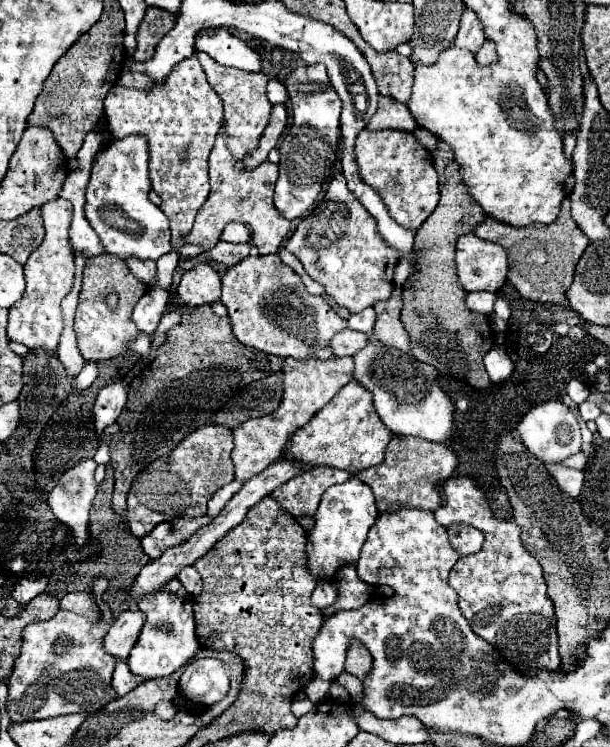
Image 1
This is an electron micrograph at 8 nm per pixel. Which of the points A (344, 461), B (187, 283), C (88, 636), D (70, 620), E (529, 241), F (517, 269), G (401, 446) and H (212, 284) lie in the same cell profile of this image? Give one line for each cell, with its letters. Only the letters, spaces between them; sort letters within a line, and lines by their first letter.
A
B H
C D
E F
G

